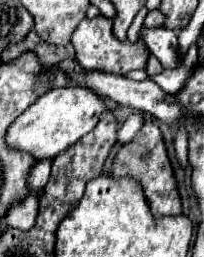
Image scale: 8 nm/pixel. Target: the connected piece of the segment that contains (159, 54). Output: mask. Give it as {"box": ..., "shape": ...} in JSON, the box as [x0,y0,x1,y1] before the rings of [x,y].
{"box":[138,26,180,68],"shape":[[[142,26],[138,38],[148,46],[148,50],[162,62],[164,68],[180,66],[178,56],[178,36],[168,28],[146,28]]]}

